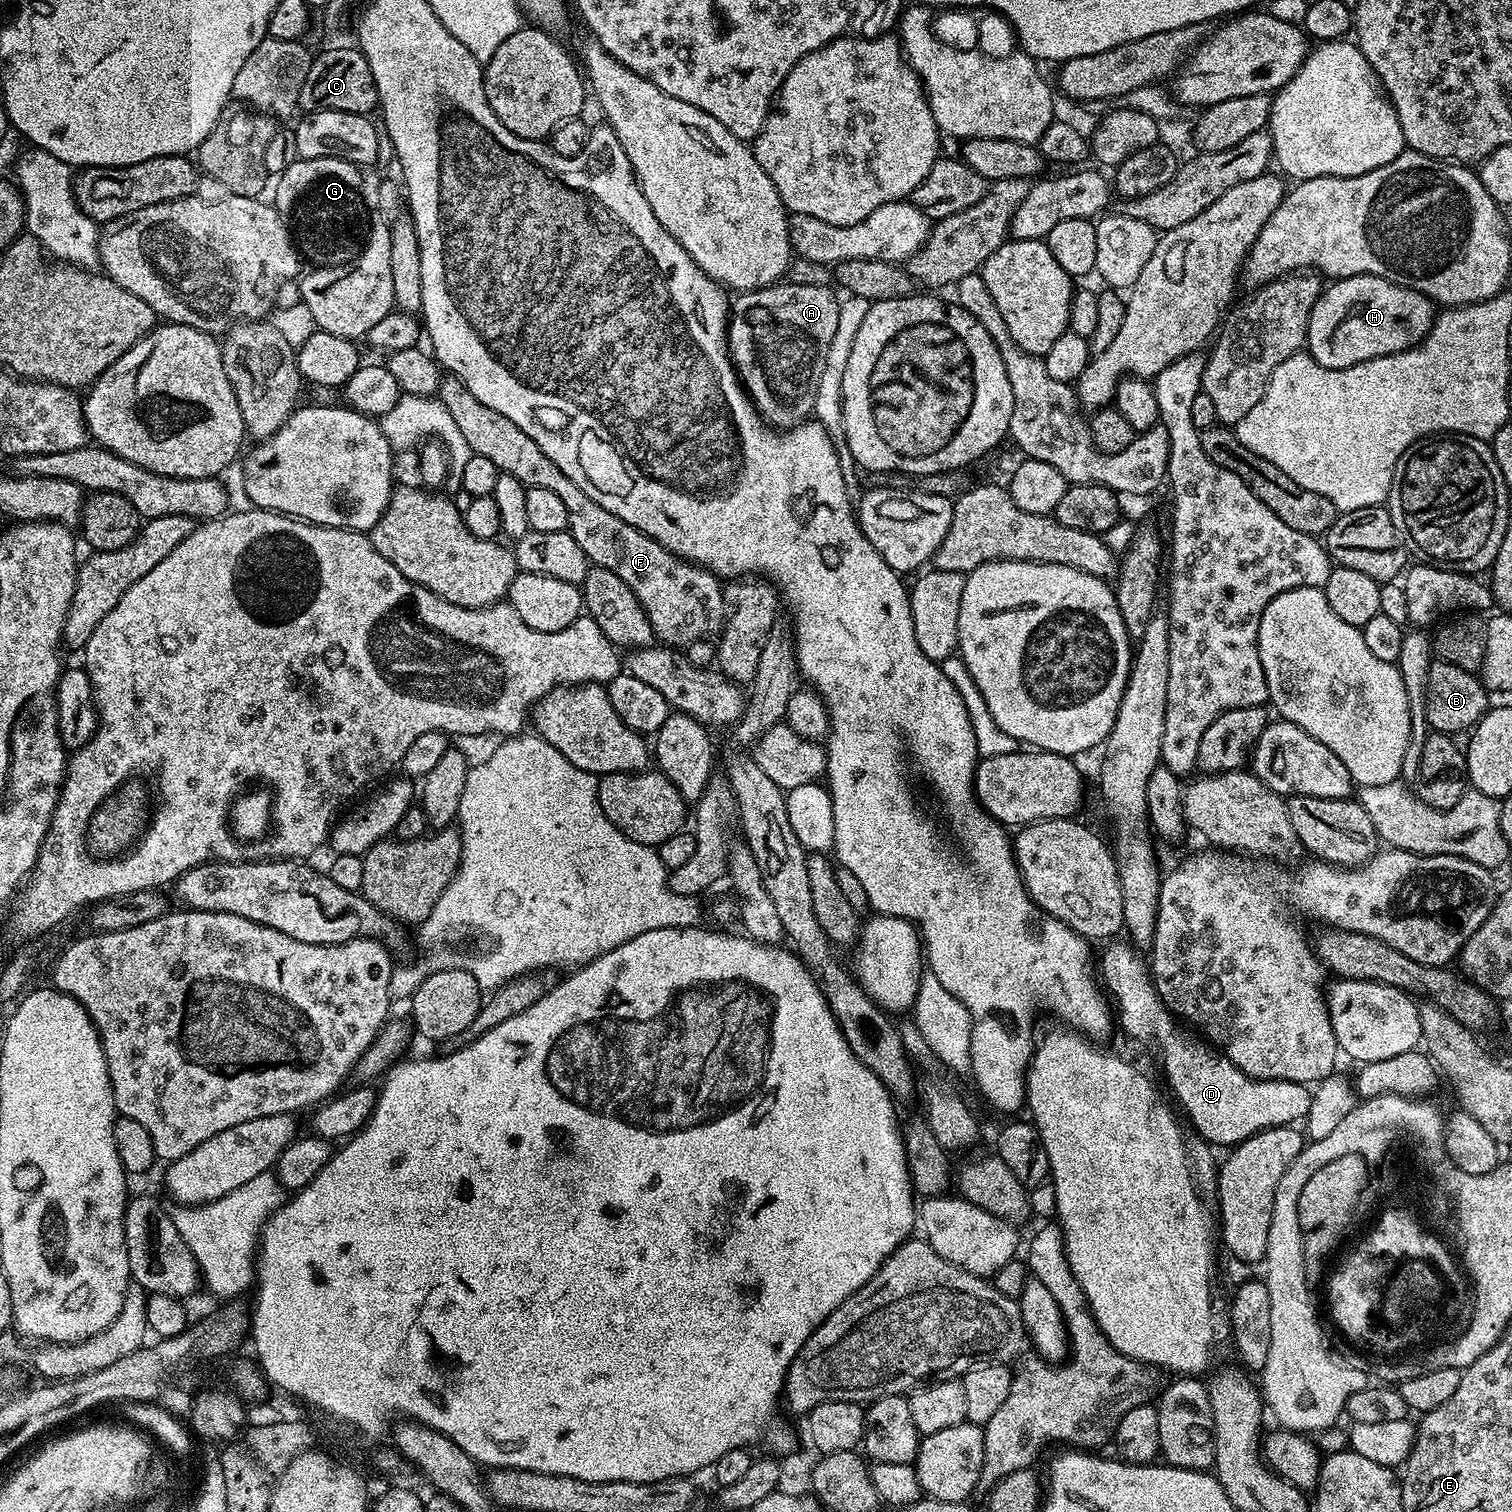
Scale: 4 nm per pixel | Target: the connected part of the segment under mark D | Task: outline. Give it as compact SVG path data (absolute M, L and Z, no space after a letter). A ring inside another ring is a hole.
M1118 942L1109 943L1107 945L1109 948L1098 956L1098 976L1102 981L1102 987L1114 1001L1114 1012L1118 1017L1119 1027L1120 1024L1124 1027L1124 1032L1130 1039L1153 1048L1160 1055L1160 1064L1164 1067L1165 1078L1168 1079L1168 1088L1176 1095L1175 1103L1178 1108L1180 1103L1179 1111L1181 1113L1184 1111L1188 1115L1189 1122L1196 1127L1195 1135L1199 1139L1207 1140L1213 1146L1219 1144L1235 1146L1267 1128L1283 1128L1303 1121L1308 1115L1312 1101L1312 1088L1309 1085L1289 1080L1256 1080L1253 1076L1238 1070L1238 1066L1234 1066L1234 1062L1230 1062L1230 1058L1226 1058L1219 1048L1209 1044L1173 1016L1172 1009L1164 1005L1152 982L1145 957L1143 960L1140 957L1143 955L1131 943L1116 943Z

